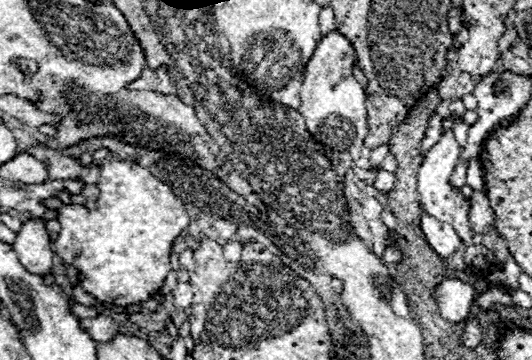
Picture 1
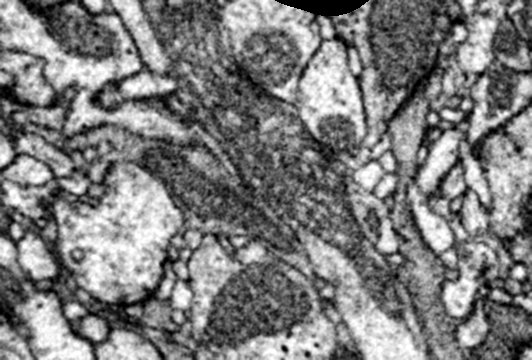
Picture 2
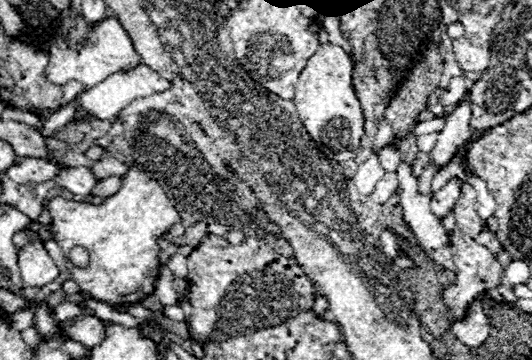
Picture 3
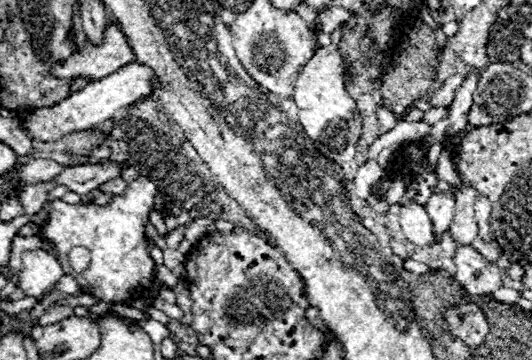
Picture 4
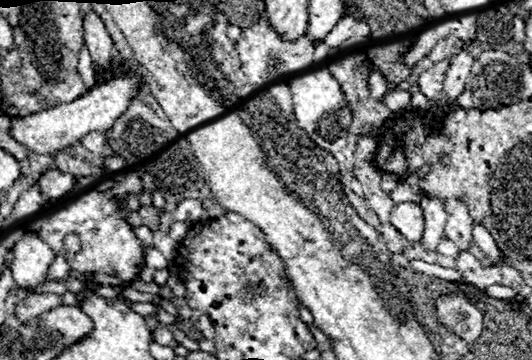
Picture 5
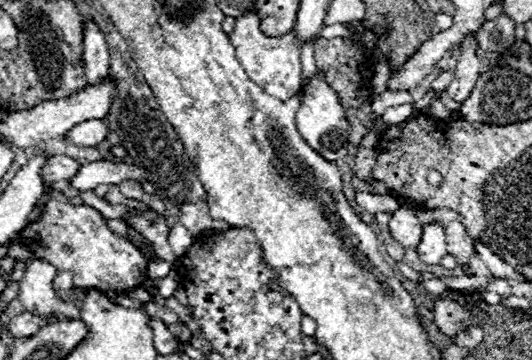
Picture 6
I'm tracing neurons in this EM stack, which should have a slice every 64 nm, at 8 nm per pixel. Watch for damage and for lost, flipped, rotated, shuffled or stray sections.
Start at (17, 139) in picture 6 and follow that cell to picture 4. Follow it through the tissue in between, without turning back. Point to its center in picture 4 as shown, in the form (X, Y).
(91, 106)

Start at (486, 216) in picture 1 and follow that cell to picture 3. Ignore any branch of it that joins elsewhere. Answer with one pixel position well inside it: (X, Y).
(466, 221)

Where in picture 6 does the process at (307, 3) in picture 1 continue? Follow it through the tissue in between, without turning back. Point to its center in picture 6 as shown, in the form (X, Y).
(275, 63)

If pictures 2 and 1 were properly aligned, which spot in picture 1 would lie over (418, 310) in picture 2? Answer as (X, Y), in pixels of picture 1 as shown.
(418, 310)

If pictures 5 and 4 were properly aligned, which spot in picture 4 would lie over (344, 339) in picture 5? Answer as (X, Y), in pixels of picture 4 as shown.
(347, 345)

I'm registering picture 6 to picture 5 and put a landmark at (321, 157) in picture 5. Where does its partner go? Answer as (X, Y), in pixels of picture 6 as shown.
(325, 166)

